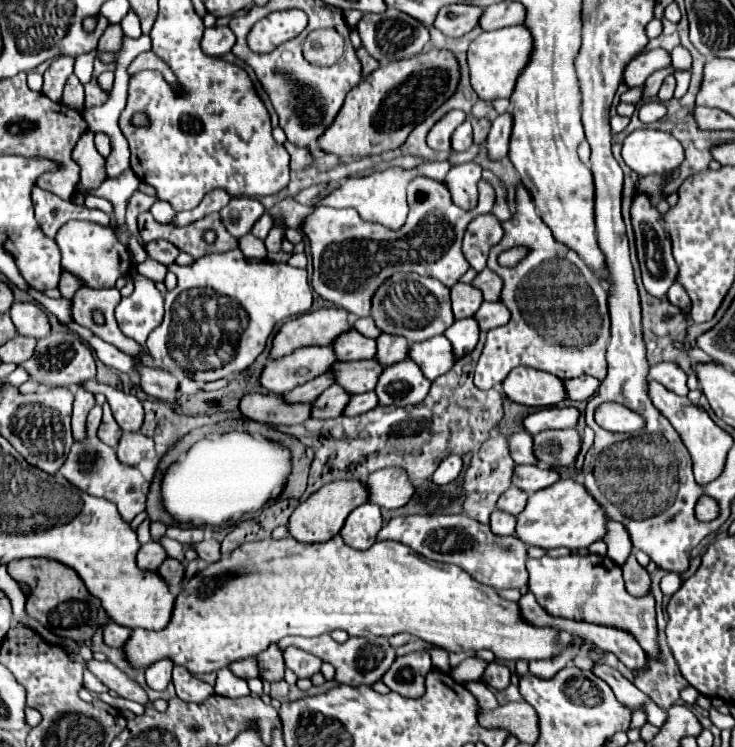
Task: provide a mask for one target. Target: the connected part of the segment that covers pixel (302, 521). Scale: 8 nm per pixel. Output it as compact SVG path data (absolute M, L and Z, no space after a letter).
M334 480L334 482L328 482L292 512L290 522L288 522L290 536L294 536L300 542L308 542L308 544L326 542L342 530L348 514L354 508L358 508L366 502L368 502L368 486L362 480Z

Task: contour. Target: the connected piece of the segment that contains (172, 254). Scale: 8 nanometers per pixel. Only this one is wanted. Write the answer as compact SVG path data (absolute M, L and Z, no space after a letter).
M164 240L146 244L146 252L148 252L150 258L154 258L154 260L158 260L160 264L166 264L166 266L172 264L172 262L178 258L178 254L180 254L180 250L178 250L174 244L164 242Z

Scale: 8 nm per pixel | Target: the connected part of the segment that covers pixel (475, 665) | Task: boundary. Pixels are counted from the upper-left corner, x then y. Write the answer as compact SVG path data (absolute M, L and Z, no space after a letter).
M470 657L462 661L459 665L452 667L449 673L457 682L466 684L470 681L479 680L487 664L482 659Z

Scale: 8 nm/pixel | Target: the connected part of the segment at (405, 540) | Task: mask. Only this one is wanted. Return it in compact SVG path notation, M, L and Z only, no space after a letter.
M425 514L398 516L392 518L390 522L384 524L384 528L378 534L378 540L396 540L418 554L446 562L446 564L456 564L464 568L476 582L486 584L494 590L502 588L522 588L528 584L528 570L526 570L526 544L516 536L496 536L488 524L480 524L466 514L454 514L454 516L444 516L444 514Z

